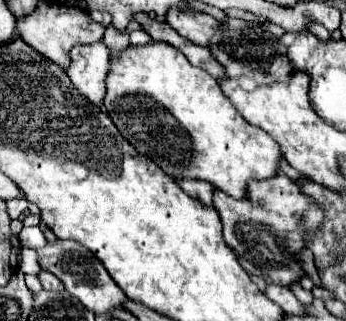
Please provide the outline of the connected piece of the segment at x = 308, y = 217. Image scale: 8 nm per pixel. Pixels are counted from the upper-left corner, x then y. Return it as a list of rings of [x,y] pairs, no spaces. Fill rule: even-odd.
[[[284,173],[262,181],[250,181],[244,199],[234,199],[224,191],[214,191],[214,207],[220,213],[224,225],[224,241],[236,255],[254,263],[266,273],[266,279],[276,285],[290,285],[304,277],[296,253],[304,249],[306,231],[314,231],[322,225],[324,211],[312,199],[304,197],[294,181]]]

